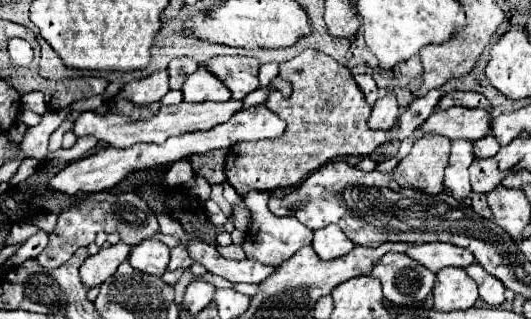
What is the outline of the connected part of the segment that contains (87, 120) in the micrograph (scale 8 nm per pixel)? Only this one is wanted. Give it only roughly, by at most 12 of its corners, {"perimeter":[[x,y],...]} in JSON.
{"perimeter":[[242,101],[162,105],[144,121],[84,111],[76,137],[112,147],[162,143],[208,131],[242,111]]}

